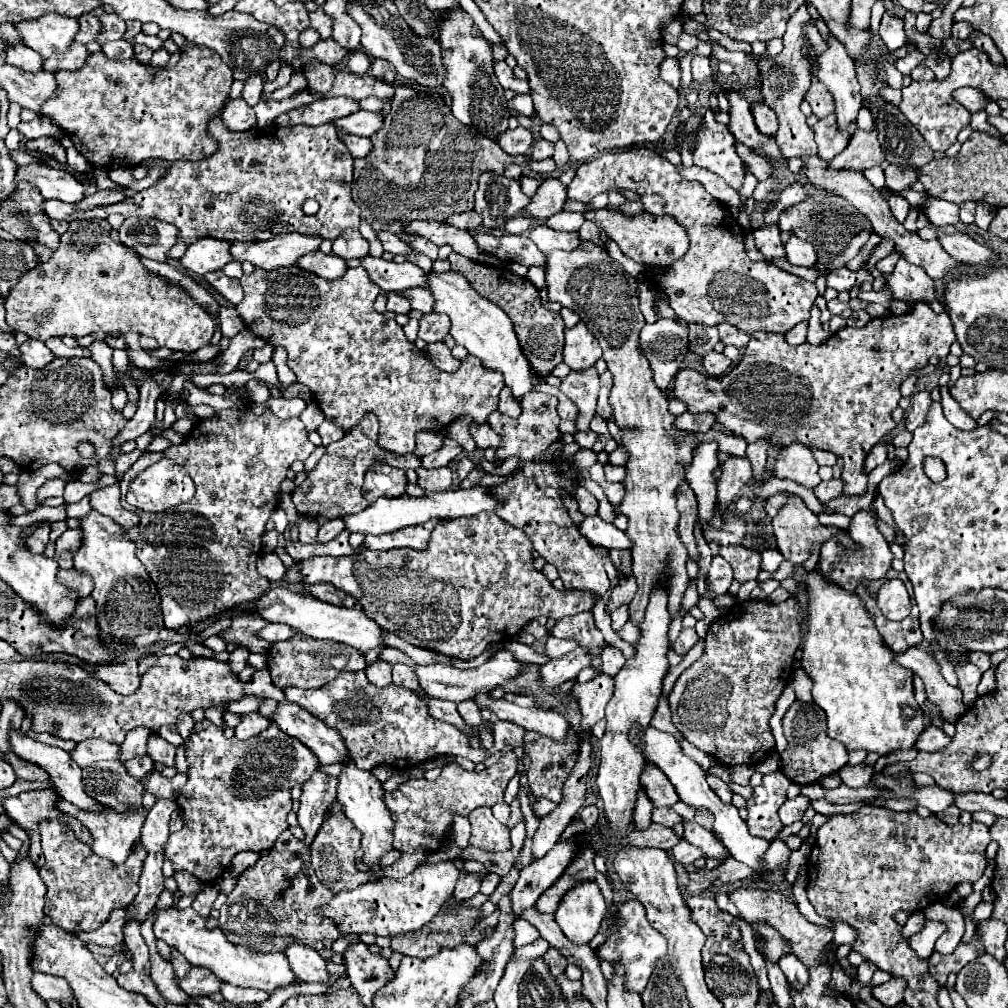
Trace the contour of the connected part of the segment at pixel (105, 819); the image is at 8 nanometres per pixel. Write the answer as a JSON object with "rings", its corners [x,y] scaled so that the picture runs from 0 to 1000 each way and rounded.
{"rings":[[[63,793],[58,795],[58,801],[60,801],[63,807],[67,807],[67,809],[75,811],[77,814],[81,814],[81,816],[89,822],[89,826],[91,826],[91,830],[93,830],[91,844],[93,844],[97,850],[111,854],[113,858],[121,858],[121,856],[125,854],[125,850],[129,848],[131,838],[139,832],[141,816],[143,816],[145,807],[147,807],[143,801],[141,801],[137,807],[115,807],[115,805],[111,805],[111,803],[105,803],[105,801],[103,801],[101,805],[87,807],[87,805],[81,805],[81,803],[69,799],[69,797],[63,795]]]}

